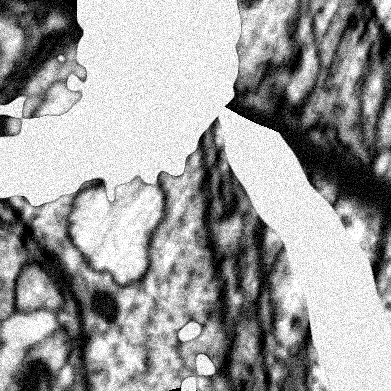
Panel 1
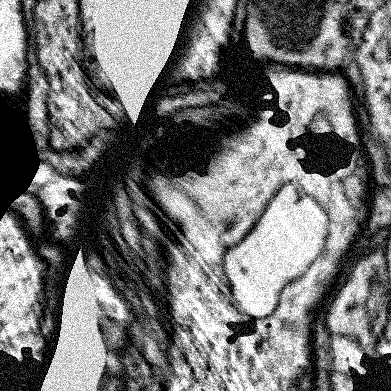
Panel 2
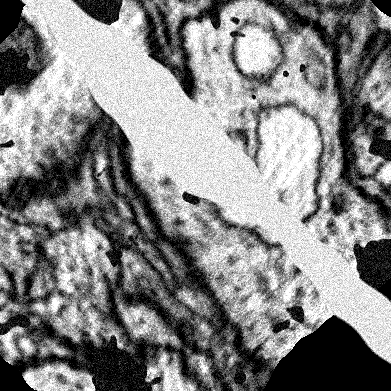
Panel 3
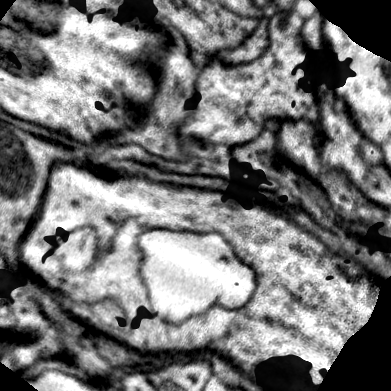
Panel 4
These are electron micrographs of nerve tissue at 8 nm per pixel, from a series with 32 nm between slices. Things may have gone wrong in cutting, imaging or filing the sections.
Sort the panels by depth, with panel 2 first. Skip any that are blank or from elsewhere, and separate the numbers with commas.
2, 4, 3, 1

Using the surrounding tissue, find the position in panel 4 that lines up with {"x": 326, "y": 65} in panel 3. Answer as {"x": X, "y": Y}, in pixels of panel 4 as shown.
{"x": 106, "y": 325}

